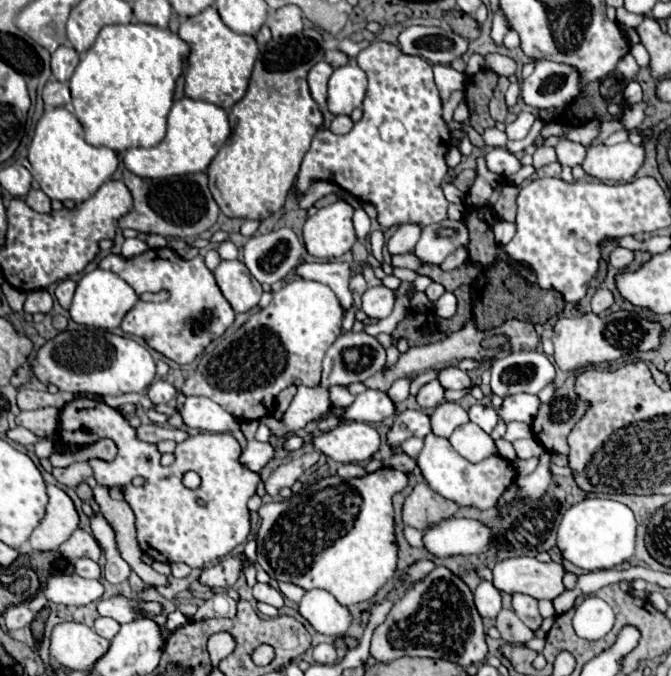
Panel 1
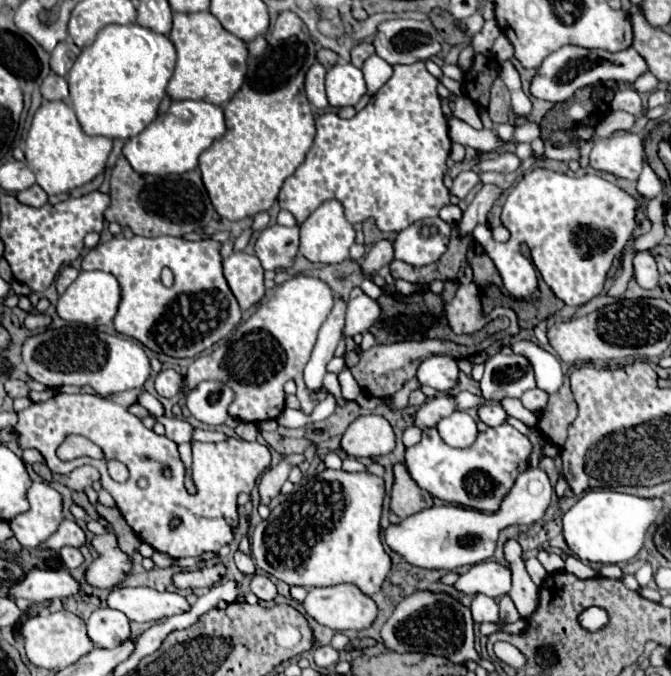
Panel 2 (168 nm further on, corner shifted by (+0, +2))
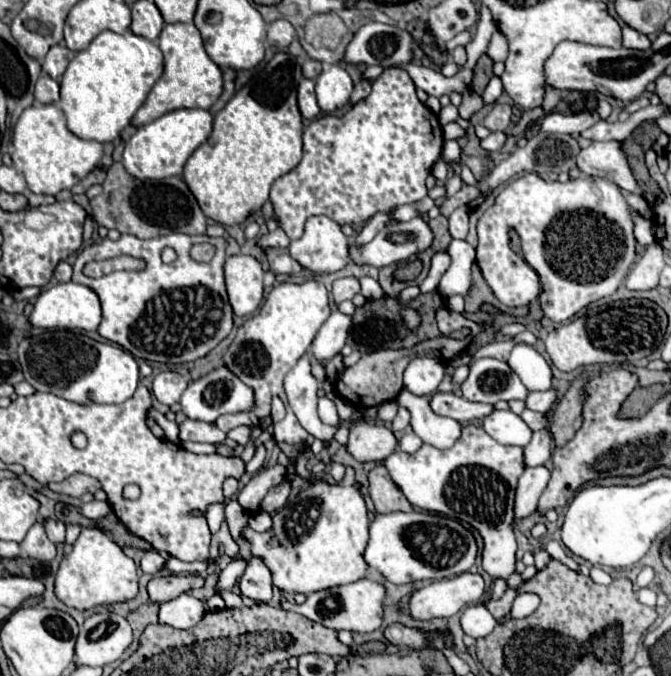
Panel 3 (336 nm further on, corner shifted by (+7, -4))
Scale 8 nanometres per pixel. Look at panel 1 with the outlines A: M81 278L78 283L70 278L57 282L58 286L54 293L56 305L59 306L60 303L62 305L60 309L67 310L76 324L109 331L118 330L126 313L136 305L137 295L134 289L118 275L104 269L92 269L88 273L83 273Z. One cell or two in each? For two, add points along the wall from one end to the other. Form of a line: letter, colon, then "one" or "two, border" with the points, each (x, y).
A: two, border (77, 283), (72, 297), (67, 310)

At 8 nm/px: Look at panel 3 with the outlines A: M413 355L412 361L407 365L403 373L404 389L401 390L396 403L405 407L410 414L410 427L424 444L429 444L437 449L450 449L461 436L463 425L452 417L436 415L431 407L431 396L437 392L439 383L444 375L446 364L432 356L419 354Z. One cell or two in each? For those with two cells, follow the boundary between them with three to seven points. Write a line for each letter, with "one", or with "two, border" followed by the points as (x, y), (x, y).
A: two, border (404, 389), (415, 394), (424, 394), (430, 397)

